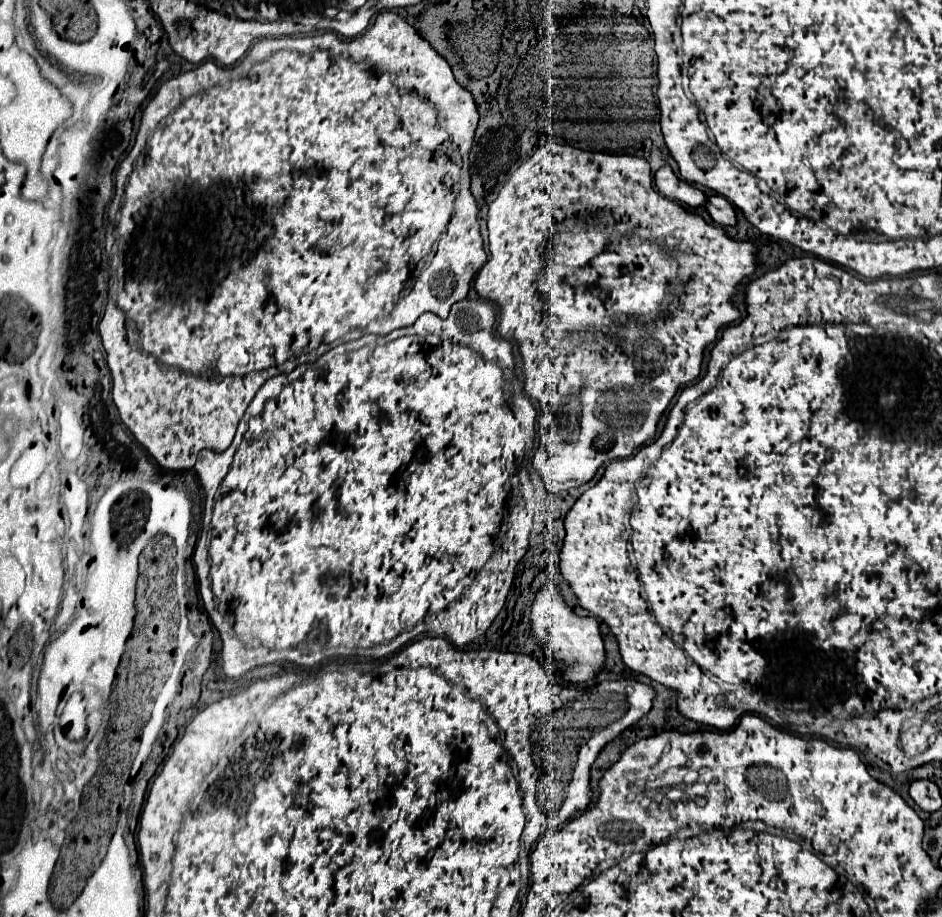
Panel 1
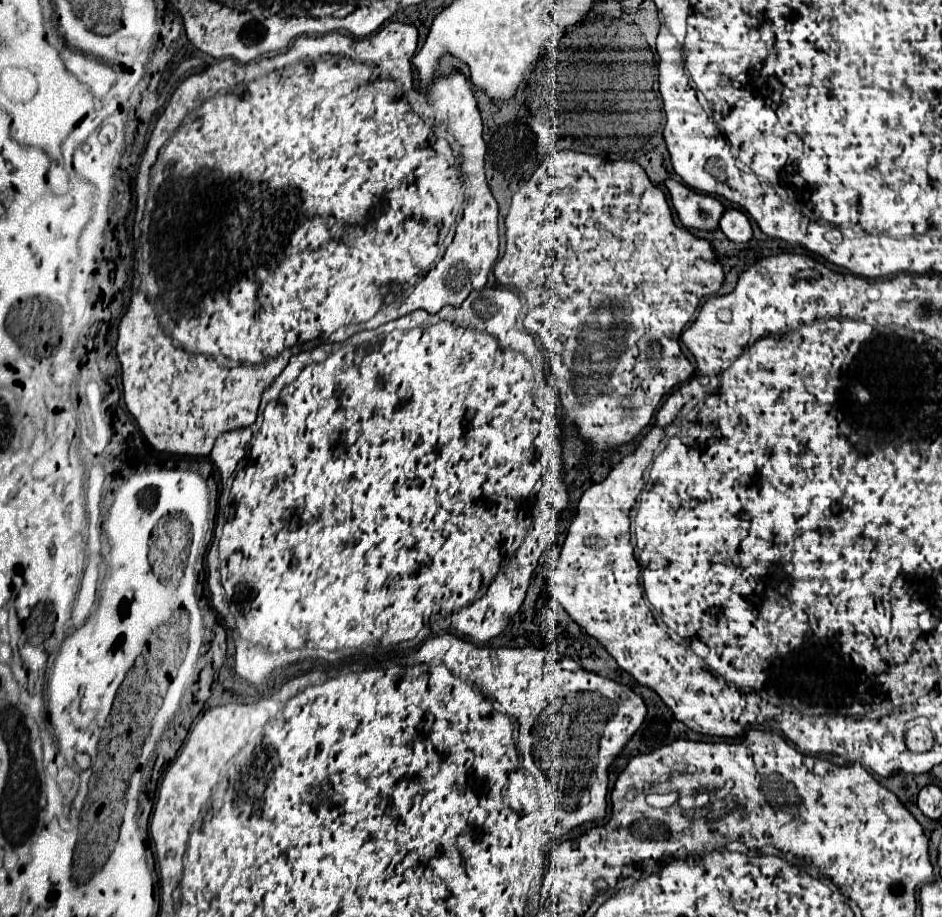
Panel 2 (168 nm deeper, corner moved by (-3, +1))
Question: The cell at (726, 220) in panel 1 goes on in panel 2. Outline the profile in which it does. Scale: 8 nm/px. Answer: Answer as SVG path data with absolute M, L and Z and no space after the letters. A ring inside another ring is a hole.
M726 209L726 213L720 219L720 229L734 243L746 243L746 241L752 239L750 221L738 209Z

